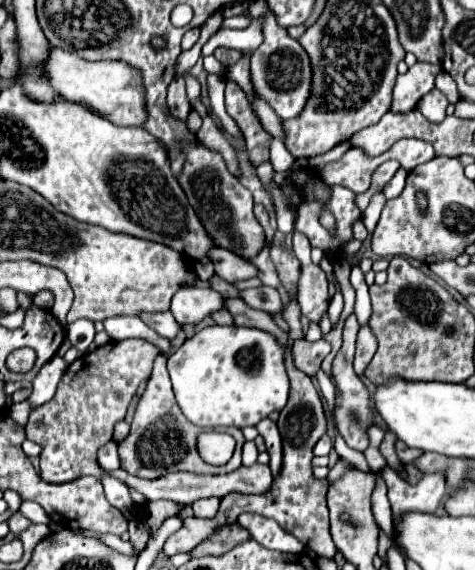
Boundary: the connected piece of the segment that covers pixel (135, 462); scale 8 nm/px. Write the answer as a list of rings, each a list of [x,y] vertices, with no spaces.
[[[159,353],[155,359],[155,365],[153,365],[153,373],[147,381],[145,393],[137,405],[137,413],[131,423],[129,437],[119,445],[121,467],[125,471],[129,471],[131,475],[145,477],[145,479],[155,479],[155,477],[175,473],[175,471],[191,471],[197,475],[221,475],[221,473],[231,473],[237,467],[241,467],[241,447],[245,443],[245,437],[239,429],[235,429],[235,433],[233,433],[233,437],[237,439],[235,453],[229,459],[229,463],[221,465],[221,467],[209,465],[201,459],[201,455],[197,451],[197,435],[199,433],[203,433],[203,429],[189,423],[189,419],[185,419],[181,409],[177,407],[177,401],[175,401],[175,395],[171,389],[171,381],[169,381],[167,357],[163,353]]]

